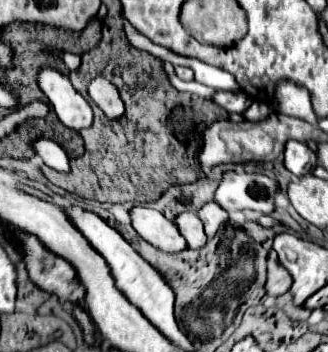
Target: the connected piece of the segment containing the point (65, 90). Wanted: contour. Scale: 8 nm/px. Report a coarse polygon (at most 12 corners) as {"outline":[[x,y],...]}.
{"outline":[[41,69],[39,87],[69,129],[87,129],[89,103],[71,81]]}

